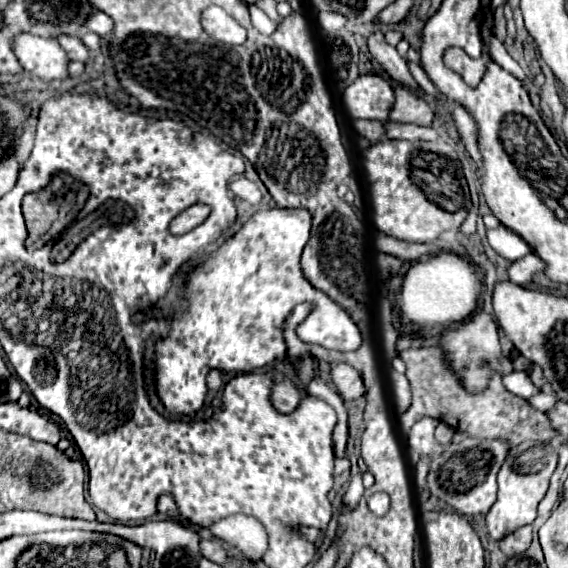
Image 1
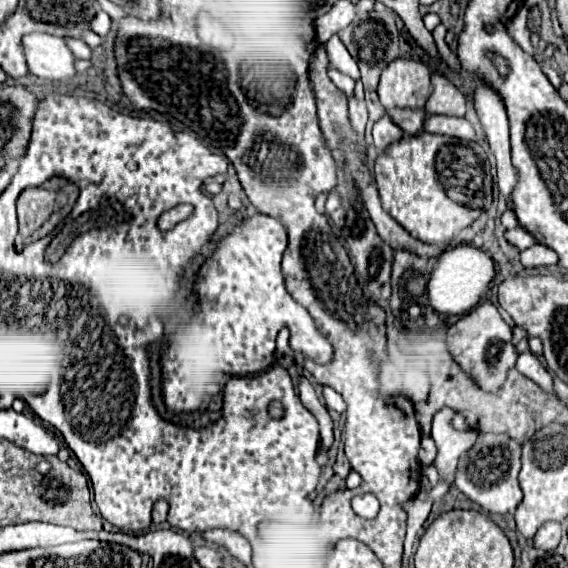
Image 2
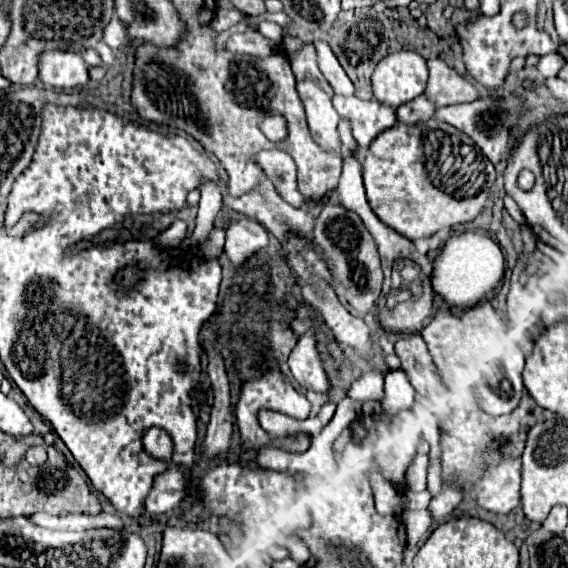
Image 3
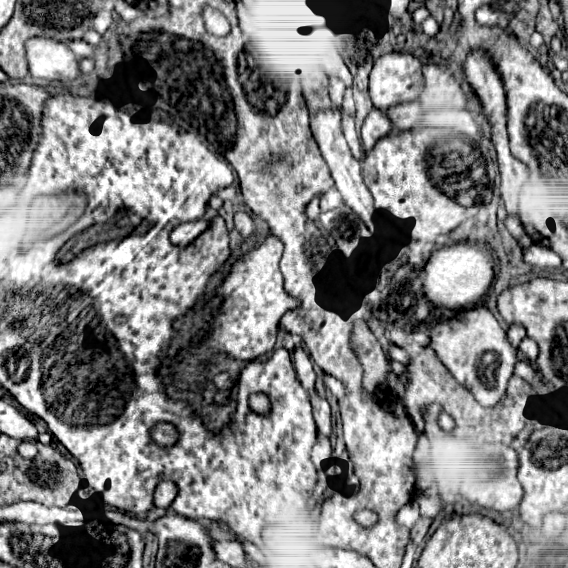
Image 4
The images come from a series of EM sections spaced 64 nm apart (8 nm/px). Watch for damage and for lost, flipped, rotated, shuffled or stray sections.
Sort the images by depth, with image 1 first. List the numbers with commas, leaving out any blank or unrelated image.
1, 2, 4, 3

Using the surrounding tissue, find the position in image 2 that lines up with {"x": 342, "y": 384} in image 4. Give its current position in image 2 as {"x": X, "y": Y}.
{"x": 350, "y": 399}

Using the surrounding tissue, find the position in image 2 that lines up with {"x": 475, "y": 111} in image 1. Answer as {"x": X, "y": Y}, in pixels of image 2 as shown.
{"x": 503, "y": 109}

